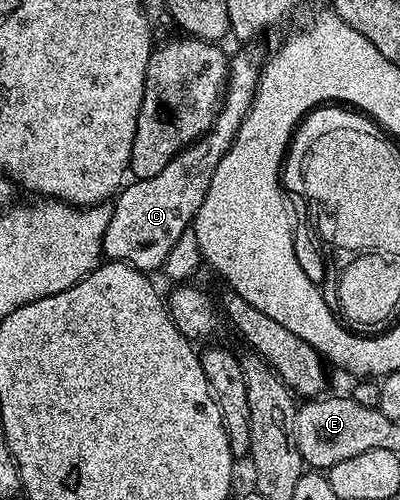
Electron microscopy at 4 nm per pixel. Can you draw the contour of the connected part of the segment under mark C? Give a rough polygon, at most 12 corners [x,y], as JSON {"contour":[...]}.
{"contour":[[264,53],[230,61],[218,115],[160,175],[113,198],[109,260],[161,270],[212,187]]}

